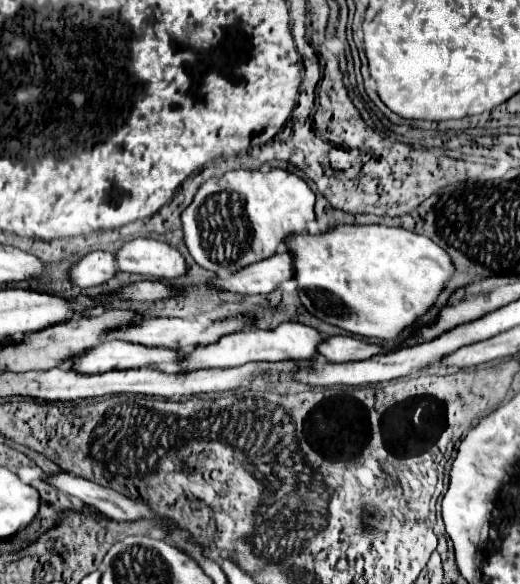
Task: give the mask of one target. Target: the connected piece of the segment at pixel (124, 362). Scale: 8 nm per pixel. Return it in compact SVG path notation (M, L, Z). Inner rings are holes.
M107 339L97 347L91 347L67 361L67 367L77 373L105 373L111 369L143 367L147 363L175 363L177 351L157 347L135 347L133 343L119 343Z

